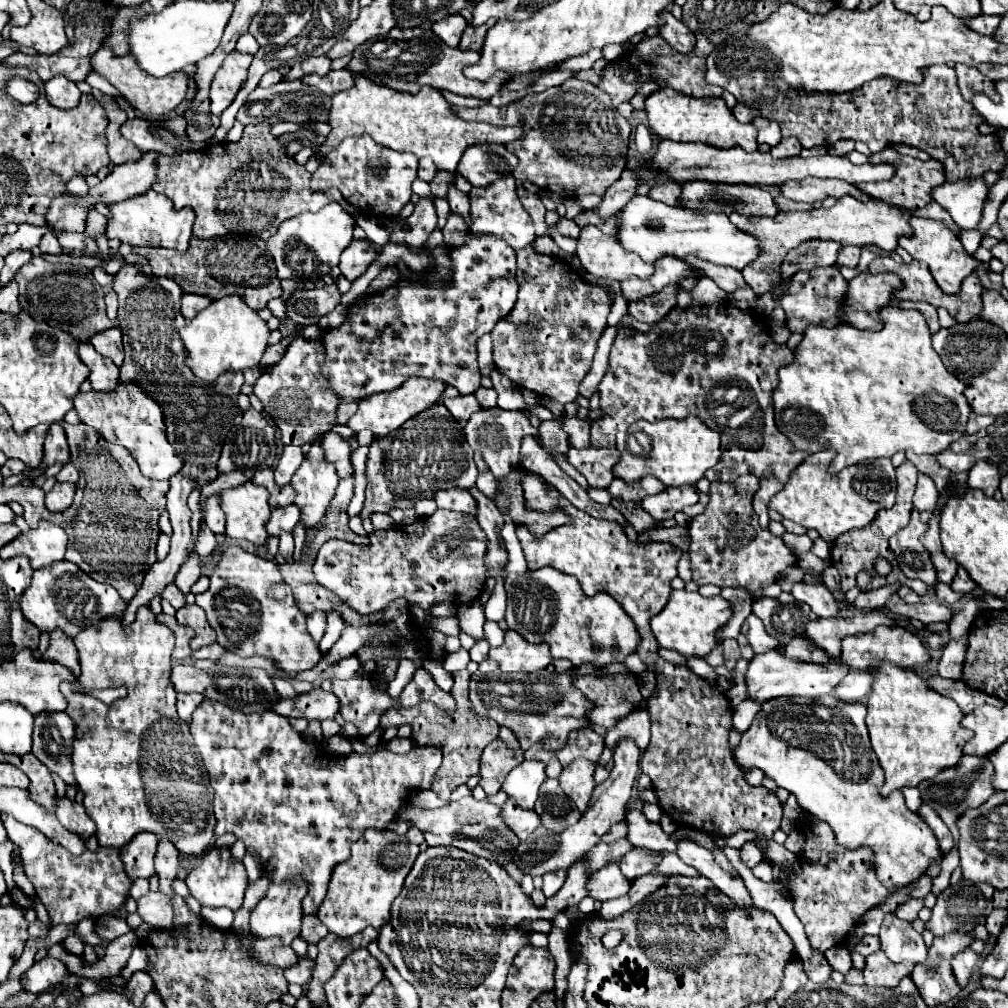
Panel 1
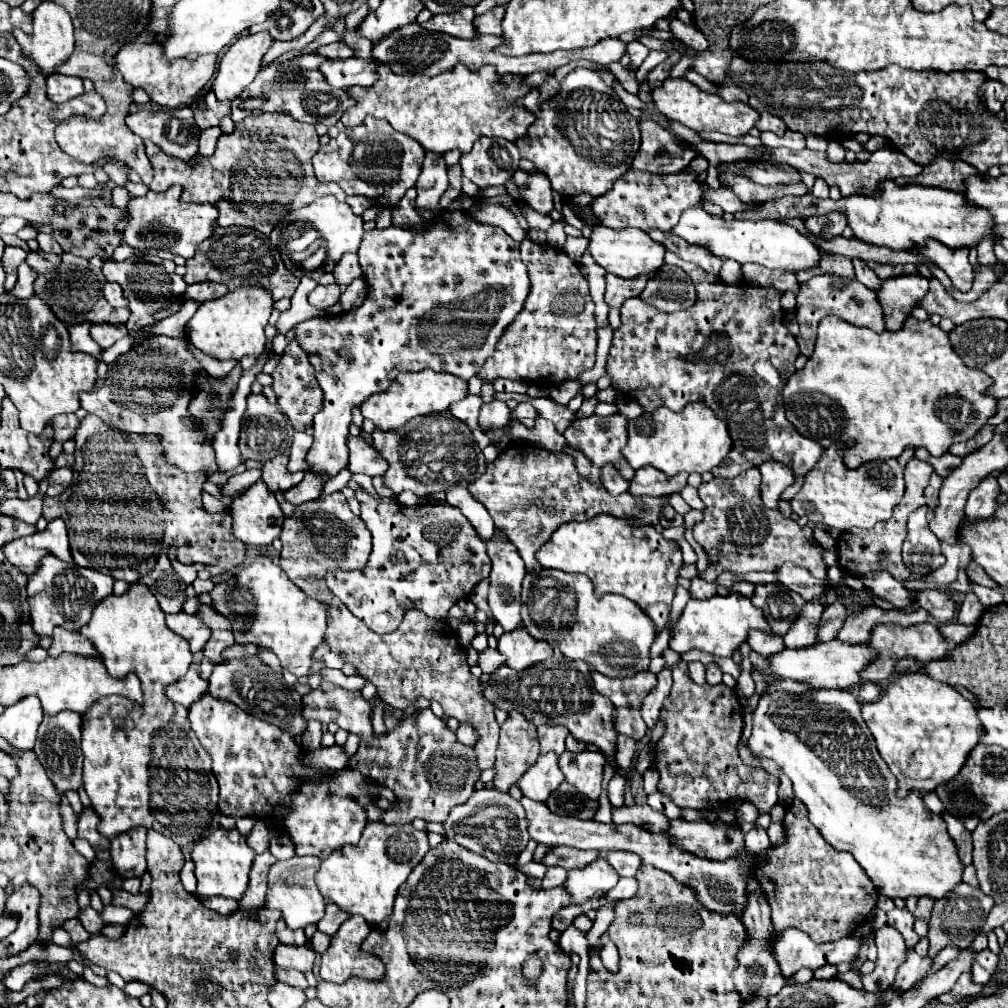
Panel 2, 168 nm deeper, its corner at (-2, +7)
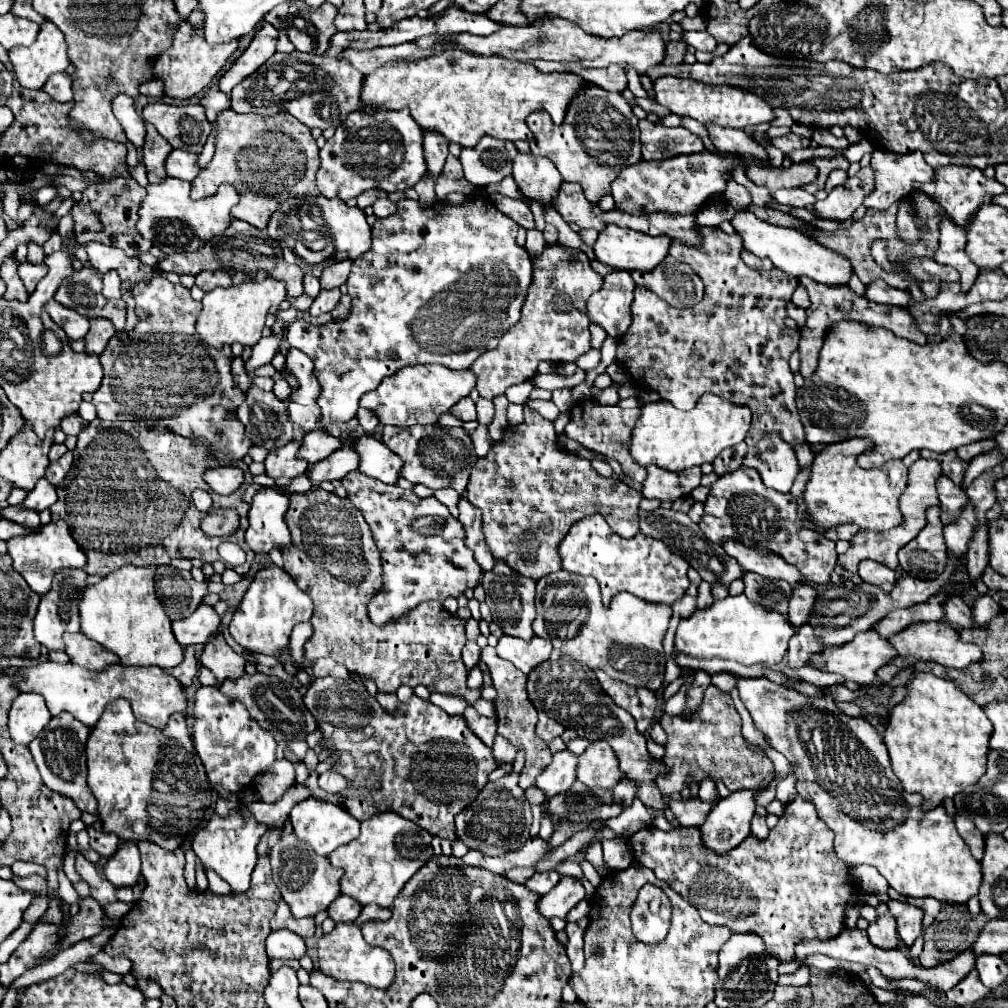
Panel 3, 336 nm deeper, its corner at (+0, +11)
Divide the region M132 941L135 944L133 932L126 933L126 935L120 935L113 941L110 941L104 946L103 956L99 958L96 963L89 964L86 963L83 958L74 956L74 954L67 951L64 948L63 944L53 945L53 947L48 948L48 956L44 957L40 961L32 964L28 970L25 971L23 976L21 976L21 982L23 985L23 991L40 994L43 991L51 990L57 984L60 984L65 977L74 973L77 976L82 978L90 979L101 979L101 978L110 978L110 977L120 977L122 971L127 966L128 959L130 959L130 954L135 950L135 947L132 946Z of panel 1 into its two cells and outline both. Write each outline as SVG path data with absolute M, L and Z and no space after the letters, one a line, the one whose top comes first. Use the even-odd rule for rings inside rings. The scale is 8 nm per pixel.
M133 932L120 935L113 941L110 941L104 946L103 956L99 958L96 963L86 963L83 958L74 956L74 954L67 951L63 944L53 945L48 948L48 956L55 957L63 961L70 970L82 978L101 979L110 977L120 977L122 971L127 966L130 954L135 950L132 946L132 941L135 944Z
M44 957L32 964L21 976L23 991L40 994L51 990L70 975L66 964L55 957Z

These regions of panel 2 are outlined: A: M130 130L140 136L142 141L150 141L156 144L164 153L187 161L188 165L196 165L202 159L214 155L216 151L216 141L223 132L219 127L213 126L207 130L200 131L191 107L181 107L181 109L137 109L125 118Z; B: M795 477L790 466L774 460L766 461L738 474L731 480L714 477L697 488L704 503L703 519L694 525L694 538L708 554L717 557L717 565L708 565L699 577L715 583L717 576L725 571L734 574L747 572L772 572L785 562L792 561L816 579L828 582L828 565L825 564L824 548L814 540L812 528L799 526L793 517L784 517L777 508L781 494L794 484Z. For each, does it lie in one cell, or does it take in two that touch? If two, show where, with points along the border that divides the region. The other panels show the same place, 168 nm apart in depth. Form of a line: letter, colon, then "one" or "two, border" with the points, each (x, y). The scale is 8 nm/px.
A: two, border (201, 131), (198, 136), (196, 153), (187, 161)
B: two, border (757, 467), (760, 472), (759, 489), (761, 499), (767, 507), (776, 507)

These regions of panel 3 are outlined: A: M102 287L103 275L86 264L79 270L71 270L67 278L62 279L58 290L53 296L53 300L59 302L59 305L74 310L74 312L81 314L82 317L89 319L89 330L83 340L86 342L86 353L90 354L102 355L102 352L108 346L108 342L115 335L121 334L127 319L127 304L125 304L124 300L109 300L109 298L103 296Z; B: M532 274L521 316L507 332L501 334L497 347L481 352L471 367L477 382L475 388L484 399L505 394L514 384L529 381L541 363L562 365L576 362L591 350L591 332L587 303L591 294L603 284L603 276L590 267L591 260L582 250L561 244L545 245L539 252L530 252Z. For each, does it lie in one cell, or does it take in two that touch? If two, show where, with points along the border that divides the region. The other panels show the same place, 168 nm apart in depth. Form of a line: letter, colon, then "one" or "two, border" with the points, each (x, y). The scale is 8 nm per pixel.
A: two, border (89, 319), (96, 317), (105, 318), (118, 333)
B: one

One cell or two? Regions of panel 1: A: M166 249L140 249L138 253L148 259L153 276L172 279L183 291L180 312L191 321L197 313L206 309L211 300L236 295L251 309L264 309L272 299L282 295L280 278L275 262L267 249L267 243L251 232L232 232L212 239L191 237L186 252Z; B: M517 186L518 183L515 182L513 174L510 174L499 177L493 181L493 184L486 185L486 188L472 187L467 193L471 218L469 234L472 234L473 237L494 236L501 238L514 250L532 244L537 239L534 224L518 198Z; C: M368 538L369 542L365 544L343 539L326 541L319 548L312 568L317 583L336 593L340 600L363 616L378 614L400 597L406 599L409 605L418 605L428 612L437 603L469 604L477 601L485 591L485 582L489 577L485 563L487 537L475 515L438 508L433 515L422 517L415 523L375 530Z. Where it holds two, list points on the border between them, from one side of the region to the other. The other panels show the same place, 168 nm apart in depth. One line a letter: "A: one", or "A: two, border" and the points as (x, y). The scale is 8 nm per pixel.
A: two, border (183, 294), (200, 294), (207, 296), (210, 300)
B: one
C: one

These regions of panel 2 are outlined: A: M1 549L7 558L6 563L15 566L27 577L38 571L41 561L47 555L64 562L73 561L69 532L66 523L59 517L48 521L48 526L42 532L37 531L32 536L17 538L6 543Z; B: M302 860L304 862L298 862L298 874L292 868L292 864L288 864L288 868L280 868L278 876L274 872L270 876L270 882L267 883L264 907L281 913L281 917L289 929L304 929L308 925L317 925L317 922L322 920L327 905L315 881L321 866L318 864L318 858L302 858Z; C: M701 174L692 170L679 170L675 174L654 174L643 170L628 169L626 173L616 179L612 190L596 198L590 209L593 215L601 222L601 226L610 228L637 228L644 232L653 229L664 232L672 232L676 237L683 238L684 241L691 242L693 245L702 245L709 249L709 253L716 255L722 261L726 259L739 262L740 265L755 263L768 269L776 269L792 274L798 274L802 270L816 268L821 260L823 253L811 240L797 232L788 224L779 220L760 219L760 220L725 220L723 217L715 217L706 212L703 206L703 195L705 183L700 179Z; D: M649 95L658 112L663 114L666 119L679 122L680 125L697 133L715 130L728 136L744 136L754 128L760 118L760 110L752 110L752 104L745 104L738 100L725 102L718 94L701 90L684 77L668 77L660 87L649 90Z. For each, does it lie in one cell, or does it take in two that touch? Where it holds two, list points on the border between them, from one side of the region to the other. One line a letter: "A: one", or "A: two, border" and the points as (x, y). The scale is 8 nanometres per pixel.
A: one
B: one
C: two, border (700, 205), (694, 205), (686, 209), (671, 230)
D: one

